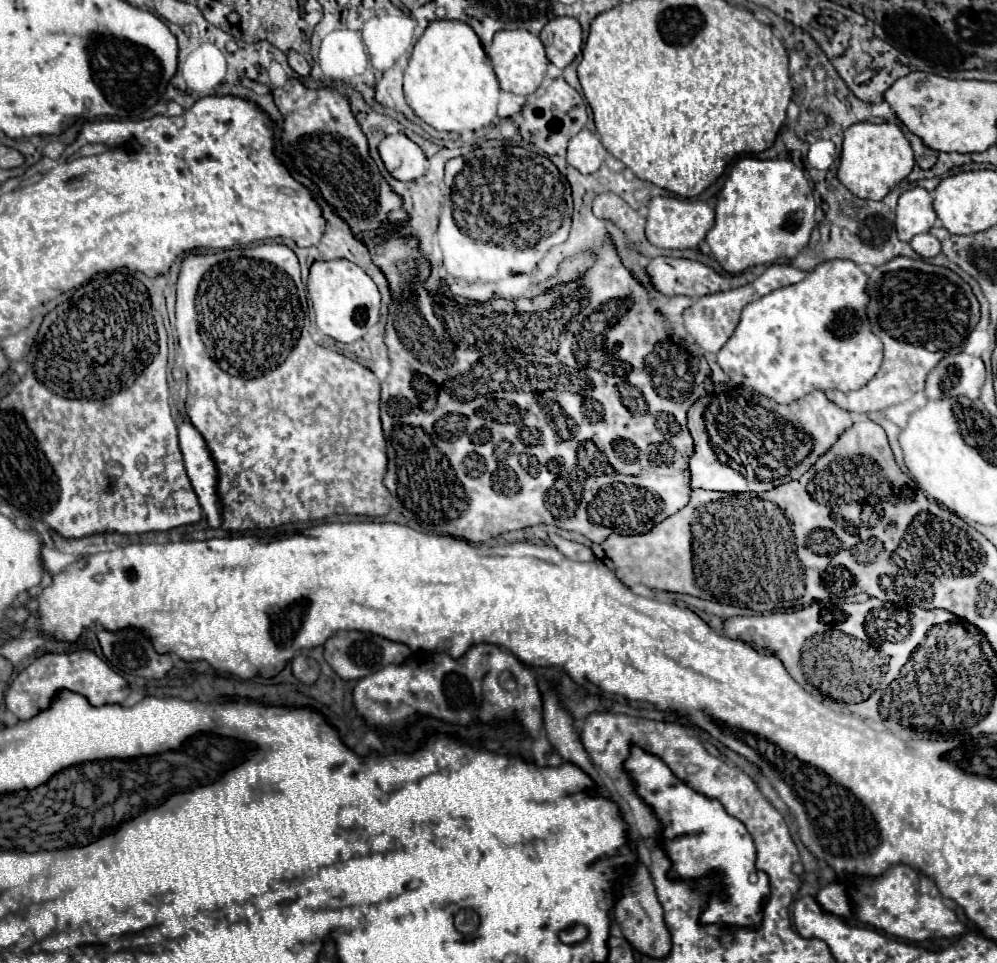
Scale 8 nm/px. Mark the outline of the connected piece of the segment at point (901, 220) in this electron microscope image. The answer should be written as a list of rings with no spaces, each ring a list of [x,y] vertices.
[[[914,187],[900,195],[894,221],[900,241],[912,241],[914,235],[928,233],[934,221],[936,213],[932,209],[932,195],[926,189]]]

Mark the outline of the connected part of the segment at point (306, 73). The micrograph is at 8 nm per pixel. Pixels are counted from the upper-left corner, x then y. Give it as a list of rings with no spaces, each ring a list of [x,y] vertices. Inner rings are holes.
[[[290,51],[290,53],[288,53],[288,63],[290,63],[290,67],[292,67],[300,77],[310,77],[310,65],[308,65],[308,61],[306,61],[302,55],[298,55],[296,51]]]

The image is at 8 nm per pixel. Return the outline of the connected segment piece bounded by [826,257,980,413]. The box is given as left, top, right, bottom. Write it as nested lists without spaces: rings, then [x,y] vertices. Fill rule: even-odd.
[[[896,257],[868,275],[870,297],[866,315],[874,335],[884,343],[880,371],[858,391],[826,391],[826,397],[852,413],[874,413],[910,399],[924,389],[926,375],[948,353],[960,353],[966,335],[972,331],[970,317],[980,315],[978,301],[968,283],[954,271],[922,259]],[[934,345],[934,349],[932,349]]]

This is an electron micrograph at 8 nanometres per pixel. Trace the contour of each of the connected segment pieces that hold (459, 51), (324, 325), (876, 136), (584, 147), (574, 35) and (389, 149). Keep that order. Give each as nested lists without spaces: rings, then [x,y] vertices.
[[[434,21],[416,41],[404,73],[404,95],[412,111],[436,131],[478,131],[496,119],[500,85],[472,27],[462,21]]]
[[[346,259],[316,261],[308,275],[308,295],[312,299],[318,329],[340,343],[354,343],[364,337],[380,317],[378,287],[358,265]]]
[[[856,123],[844,131],[838,179],[858,199],[884,199],[890,189],[912,171],[912,167],[912,147],[894,123]]]
[[[582,129],[576,137],[570,139],[566,161],[580,173],[590,175],[600,169],[604,155],[606,155],[606,149],[602,147],[598,135],[590,133],[588,129]]]
[[[556,17],[552,19],[542,31],[540,31],[540,41],[546,47],[546,55],[550,59],[550,63],[554,63],[556,67],[564,69],[568,67],[582,51],[582,28],[580,23],[572,17]]]
[[[402,133],[384,137],[378,151],[388,173],[398,181],[414,181],[426,173],[426,157],[422,149]]]

